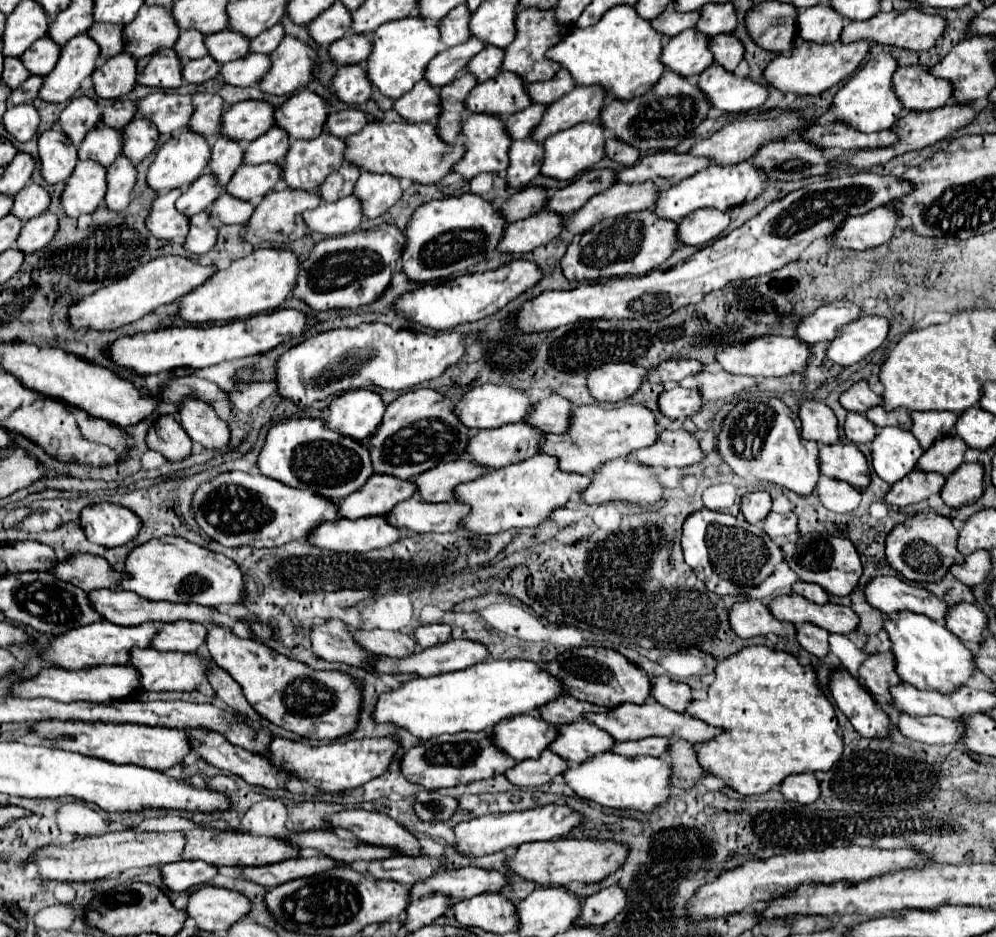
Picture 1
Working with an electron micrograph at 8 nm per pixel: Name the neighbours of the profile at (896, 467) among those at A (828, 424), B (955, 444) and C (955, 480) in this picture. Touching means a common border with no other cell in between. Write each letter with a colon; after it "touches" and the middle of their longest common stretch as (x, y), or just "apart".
A: apart
B: touches (919, 459)
C: apart

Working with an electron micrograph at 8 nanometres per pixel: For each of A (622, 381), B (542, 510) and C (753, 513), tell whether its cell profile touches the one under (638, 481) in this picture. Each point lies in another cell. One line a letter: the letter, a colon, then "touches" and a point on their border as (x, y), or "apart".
A: apart
B: touches (587, 488)
C: apart

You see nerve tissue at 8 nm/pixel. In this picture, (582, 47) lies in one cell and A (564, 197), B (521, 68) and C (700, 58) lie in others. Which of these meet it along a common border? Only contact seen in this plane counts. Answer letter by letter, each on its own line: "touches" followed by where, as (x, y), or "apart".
A: apart
B: touches (554, 45)
C: touches (659, 54)

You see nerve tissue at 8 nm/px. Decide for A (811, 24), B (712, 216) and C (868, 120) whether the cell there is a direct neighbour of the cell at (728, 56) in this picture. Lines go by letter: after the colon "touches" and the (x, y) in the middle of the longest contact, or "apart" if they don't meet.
A: apart
B: apart
C: apart

